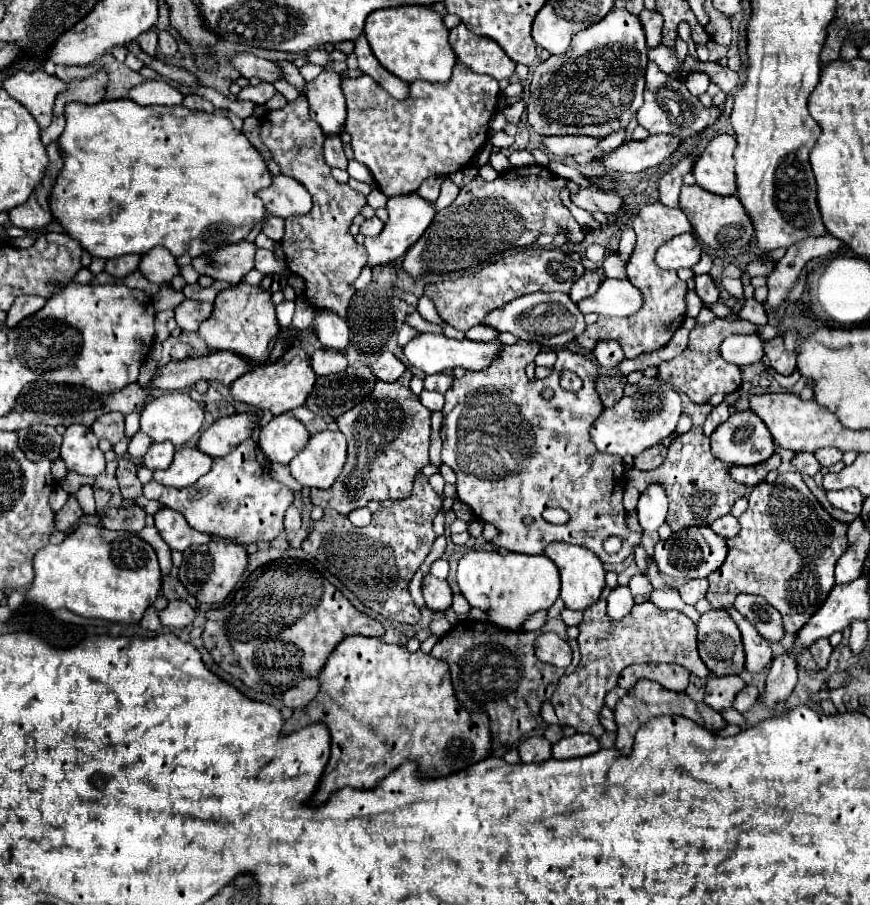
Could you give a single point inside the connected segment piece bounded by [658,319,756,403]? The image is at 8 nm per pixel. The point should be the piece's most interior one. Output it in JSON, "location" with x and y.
{"location":[699,371]}

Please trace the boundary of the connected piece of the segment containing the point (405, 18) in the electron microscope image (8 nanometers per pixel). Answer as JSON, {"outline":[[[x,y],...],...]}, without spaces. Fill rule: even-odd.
{"outline":[[[430,7],[378,9],[368,15],[364,35],[380,65],[408,83],[418,79],[444,83],[452,75],[456,55],[448,43],[448,29],[442,23],[442,15]]]}

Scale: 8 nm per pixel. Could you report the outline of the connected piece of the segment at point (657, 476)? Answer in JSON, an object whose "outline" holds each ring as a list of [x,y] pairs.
{"outline":[[[692,427],[688,433],[672,439],[668,447],[668,457],[664,459],[662,467],[648,473],[630,467],[626,471],[626,477],[638,491],[644,491],[650,481],[662,483],[670,499],[666,523],[672,527],[672,531],[680,531],[692,525],[710,525],[714,519],[728,515],[734,501],[744,497],[746,487],[734,483],[730,475],[726,475],[728,467],[730,465],[714,459],[714,455],[710,453],[710,439],[702,433],[702,427]]]}

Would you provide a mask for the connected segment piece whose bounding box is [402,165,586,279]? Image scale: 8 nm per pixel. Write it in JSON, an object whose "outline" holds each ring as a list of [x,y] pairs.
{"outline":[[[530,165],[530,167],[512,167],[492,183],[486,183],[482,177],[472,179],[470,183],[462,185],[460,195],[454,199],[452,205],[446,209],[438,211],[436,217],[432,219],[430,227],[424,231],[424,235],[406,251],[402,267],[412,279],[420,279],[422,275],[428,273],[450,273],[450,271],[460,271],[460,269],[470,269],[476,267],[478,263],[494,257],[496,253],[508,251],[510,247],[528,247],[536,243],[536,239],[542,233],[556,235],[558,231],[568,231],[570,243],[580,243],[586,235],[586,231],[574,221],[572,213],[562,205],[558,193],[560,189],[566,187],[566,179],[554,175],[548,167],[540,165]]]}

